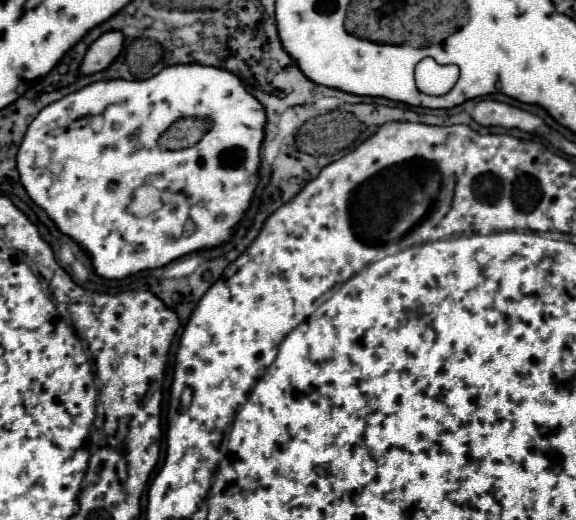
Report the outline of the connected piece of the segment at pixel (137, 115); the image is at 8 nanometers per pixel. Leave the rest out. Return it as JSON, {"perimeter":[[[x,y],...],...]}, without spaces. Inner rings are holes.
{"perimeter":[[[174,65],[146,81],[98,81],[46,105],[30,123],[16,157],[20,183],[30,199],[58,225],[58,229],[90,253],[94,271],[100,277],[122,279],[142,269],[168,265],[186,253],[216,247],[230,239],[258,185],[264,123],[266,113],[258,99],[244,89],[242,81],[234,73],[218,67]],[[96,115],[106,119],[104,127]],[[180,117],[210,119],[212,127],[194,147],[184,151],[162,151],[158,147],[160,133]],[[144,183],[162,191],[164,207],[158,213],[134,217],[128,211],[128,205],[134,191]]]}

